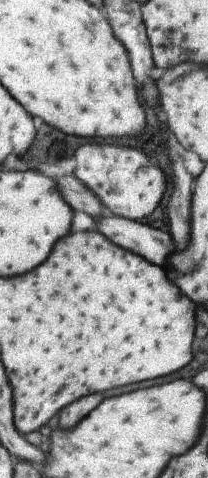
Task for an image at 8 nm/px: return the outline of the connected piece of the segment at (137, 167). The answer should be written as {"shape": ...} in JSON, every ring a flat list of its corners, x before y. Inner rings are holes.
{"shape":[[81,145,73,153,75,157,75,177,87,187,88,191,101,201,101,205,111,213,125,219,148,217,159,205,163,195,163,173,147,165,147,157,131,147,119,145]]}

